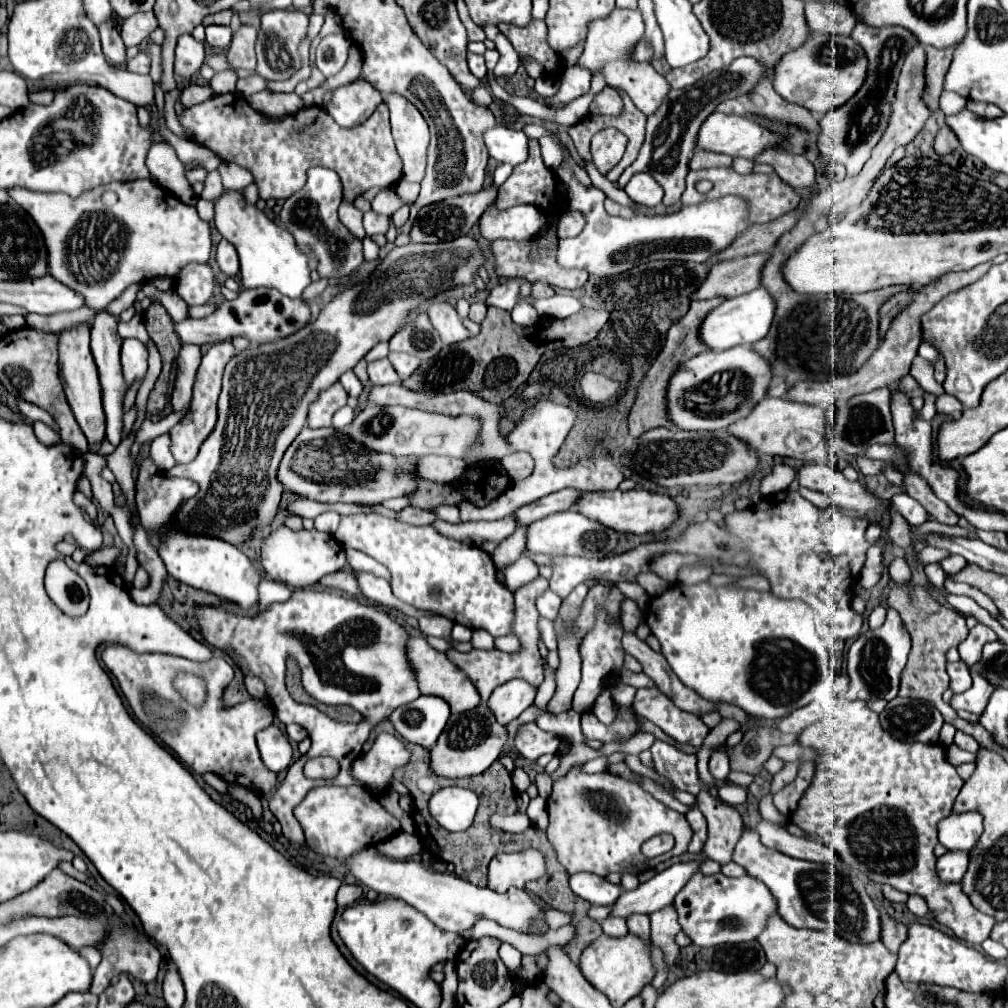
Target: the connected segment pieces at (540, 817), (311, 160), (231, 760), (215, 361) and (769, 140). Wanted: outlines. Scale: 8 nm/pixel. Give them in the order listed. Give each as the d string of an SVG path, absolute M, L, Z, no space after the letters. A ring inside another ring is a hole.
M540 796L535 800L531 800L529 808L527 808L527 816L531 820L531 826L539 828L539 830L547 830L547 824L549 824L549 818L547 818L547 808L545 808L545 800Z
M219 94L187 108L179 122L187 128L189 136L213 150L221 160L251 170L263 200L293 196L305 186L311 166L325 166L339 174L345 202L355 202L369 188L391 188L403 176L403 162L391 138L387 104L379 104L363 124L341 128L321 106L301 108L285 116L267 116L253 110L247 100L239 100L239 94Z
M111 644L103 650L101 660L117 678L135 718L197 774L213 772L225 782L245 786L261 796L269 796L275 790L277 774L265 768L255 744L255 734L273 722L273 710L267 700L259 698L235 704L233 708L223 706L223 690L233 680L233 668L225 658L213 656L205 662L191 662L169 654L135 654L125 646ZM179 672L189 672L205 680L205 708L191 710L191 704L175 690L173 680Z
M217 342L203 354L203 360L201 360L201 366L199 366L199 372L197 372L197 382L195 382L195 388L193 388L191 410L169 432L171 434L171 452L173 452L173 456L179 464L189 464L197 456L201 442L209 436L209 432L213 430L213 424L217 422L217 396L219 396L219 390L221 390L221 376L223 376L225 364L229 362L229 358L233 354L235 354L235 348L233 348L231 342Z
M713 112L697 134L697 150L755 158L761 150L779 144L779 136L761 128L751 118Z

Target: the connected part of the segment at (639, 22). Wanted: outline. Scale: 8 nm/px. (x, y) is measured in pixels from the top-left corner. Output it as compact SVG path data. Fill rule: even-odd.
M615 8L609 18L605 20L595 20L589 24L589 34L585 40L585 48L577 60L577 64L585 66L591 70L591 74L601 72L607 86L615 90L623 90L633 104L643 112L643 114L653 114L655 108L661 104L661 96L667 96L669 84L667 80L647 62L635 62L631 58L635 44L643 36L643 18L639 10L619 10Z

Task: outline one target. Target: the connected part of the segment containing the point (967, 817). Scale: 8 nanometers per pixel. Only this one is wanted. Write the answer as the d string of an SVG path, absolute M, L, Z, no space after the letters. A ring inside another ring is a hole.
M977 812L951 814L939 824L939 842L947 850L969 852L983 834L983 816Z

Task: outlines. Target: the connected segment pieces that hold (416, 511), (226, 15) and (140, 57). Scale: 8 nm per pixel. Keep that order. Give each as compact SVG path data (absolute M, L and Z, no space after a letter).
M407 506L407 508L403 508L403 510L397 512L397 520L405 522L405 524L413 524L413 526L425 526L425 524L431 524L435 520L435 514L425 512L421 508Z
M221 10L221 12L209 14L209 16L203 18L203 26L209 26L209 24L225 24L225 26L229 26L231 16L233 16L231 10Z
M139 52L133 60L127 62L127 70L135 74L149 74L149 64L151 64L149 56L145 52Z

